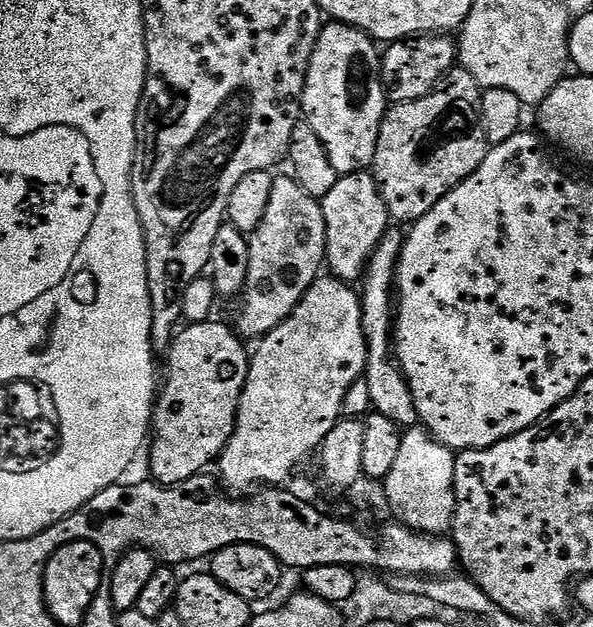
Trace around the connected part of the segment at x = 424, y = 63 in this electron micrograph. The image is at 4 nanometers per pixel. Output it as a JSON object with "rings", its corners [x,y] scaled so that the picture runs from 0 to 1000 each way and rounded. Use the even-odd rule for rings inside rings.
{"rings":[[[725,53],[695,62],[675,62],[671,69],[658,69],[648,77],[642,128],[658,166],[685,164],[713,155],[766,112],[774,94],[774,75],[766,64],[762,69],[757,62],[762,61],[750,53]]]}

